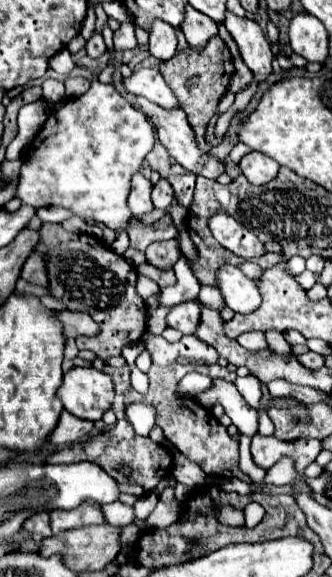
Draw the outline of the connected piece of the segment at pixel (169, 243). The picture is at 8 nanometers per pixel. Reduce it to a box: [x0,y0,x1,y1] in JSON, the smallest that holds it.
[147,240,179,268]

